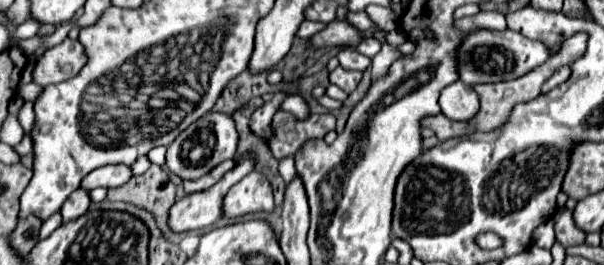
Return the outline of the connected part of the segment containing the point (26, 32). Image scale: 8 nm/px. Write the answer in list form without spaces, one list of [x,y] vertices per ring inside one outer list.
[[[28,20],[16,29],[16,35],[20,35],[18,39],[30,38],[37,35],[40,27],[41,24],[38,21]]]

